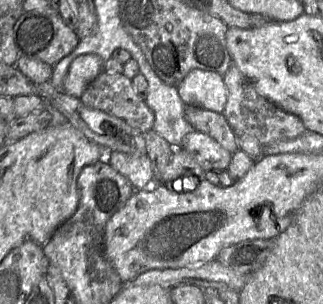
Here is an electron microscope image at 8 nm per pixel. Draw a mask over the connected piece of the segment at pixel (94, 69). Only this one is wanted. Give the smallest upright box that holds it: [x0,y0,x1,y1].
[62,54,104,98]

